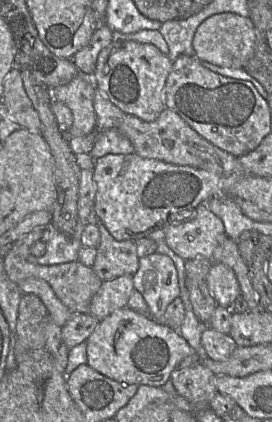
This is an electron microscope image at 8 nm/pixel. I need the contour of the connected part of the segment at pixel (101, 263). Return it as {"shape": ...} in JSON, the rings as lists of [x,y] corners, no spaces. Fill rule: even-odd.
{"shape":[[[94,221],[100,232],[100,242],[92,269],[102,281],[136,273],[139,258],[135,241],[115,240],[99,221]]]}

